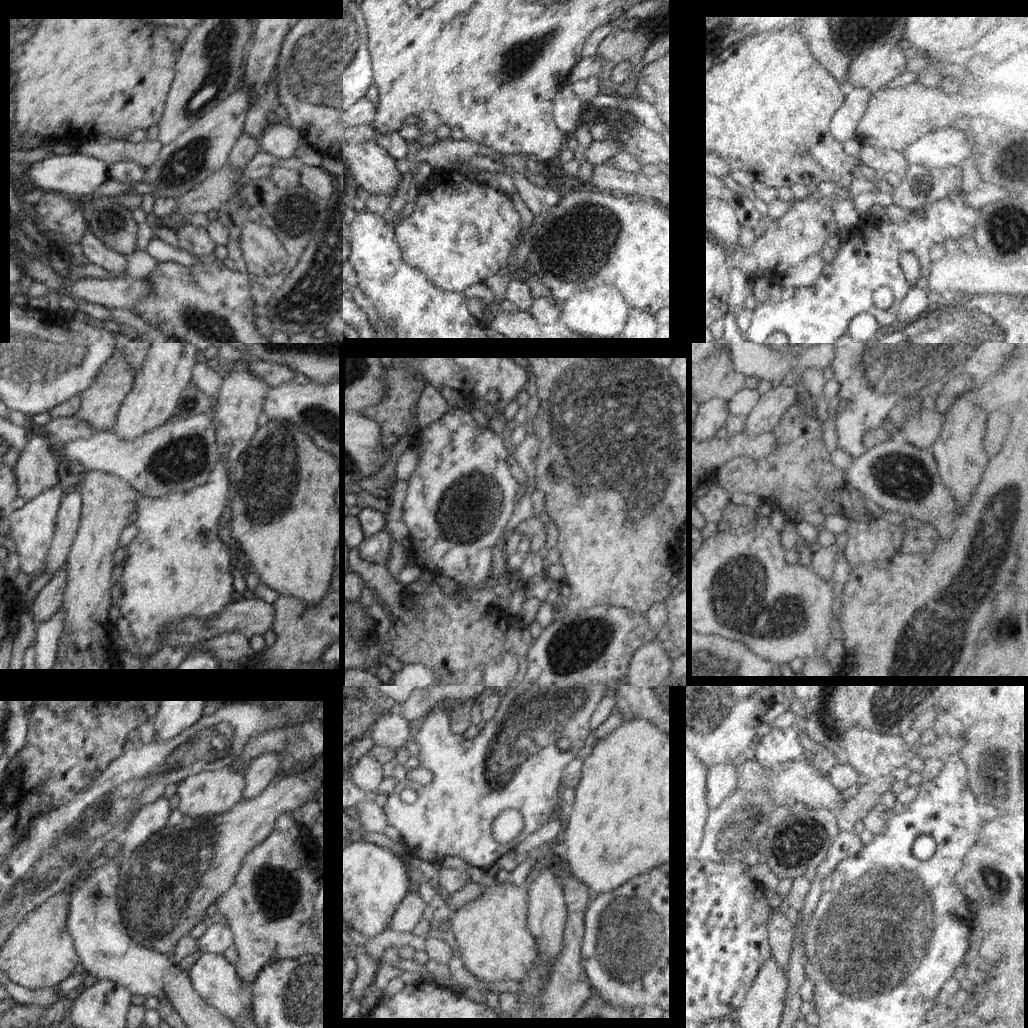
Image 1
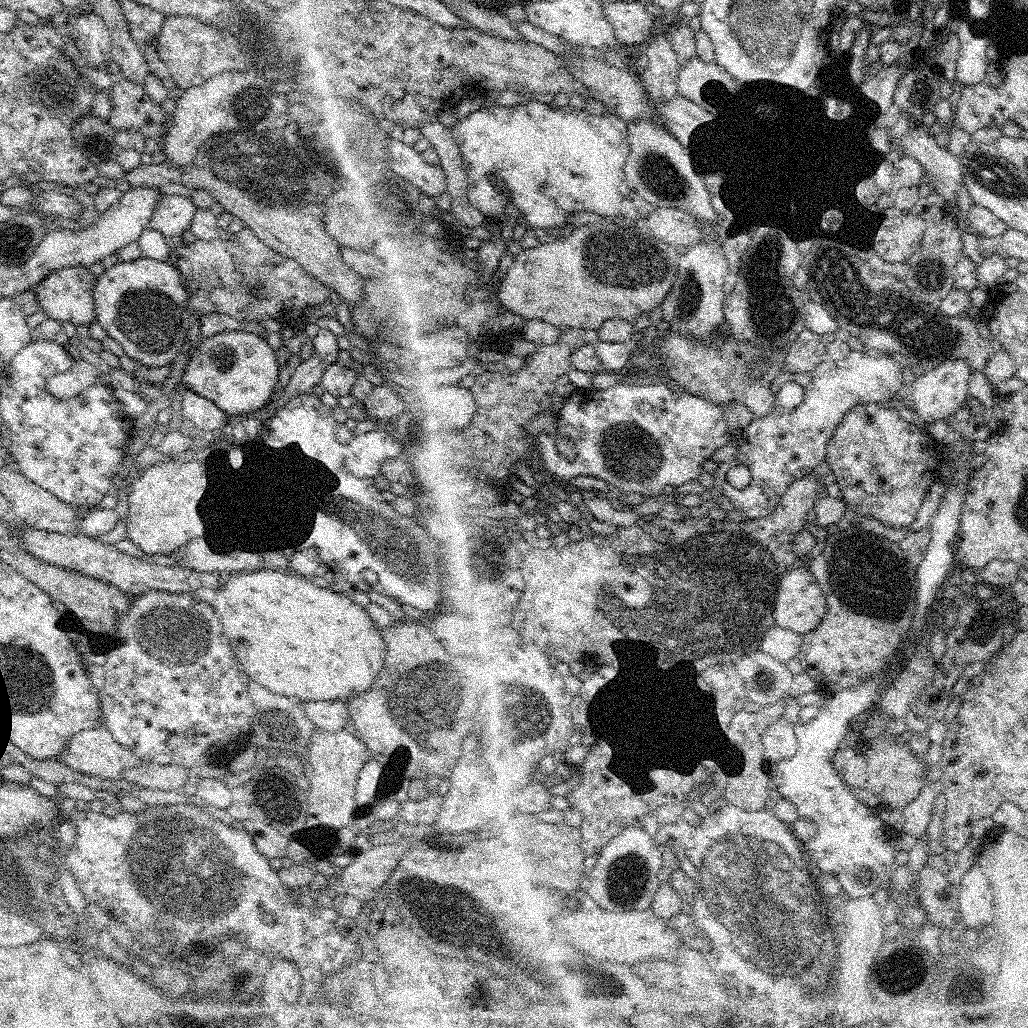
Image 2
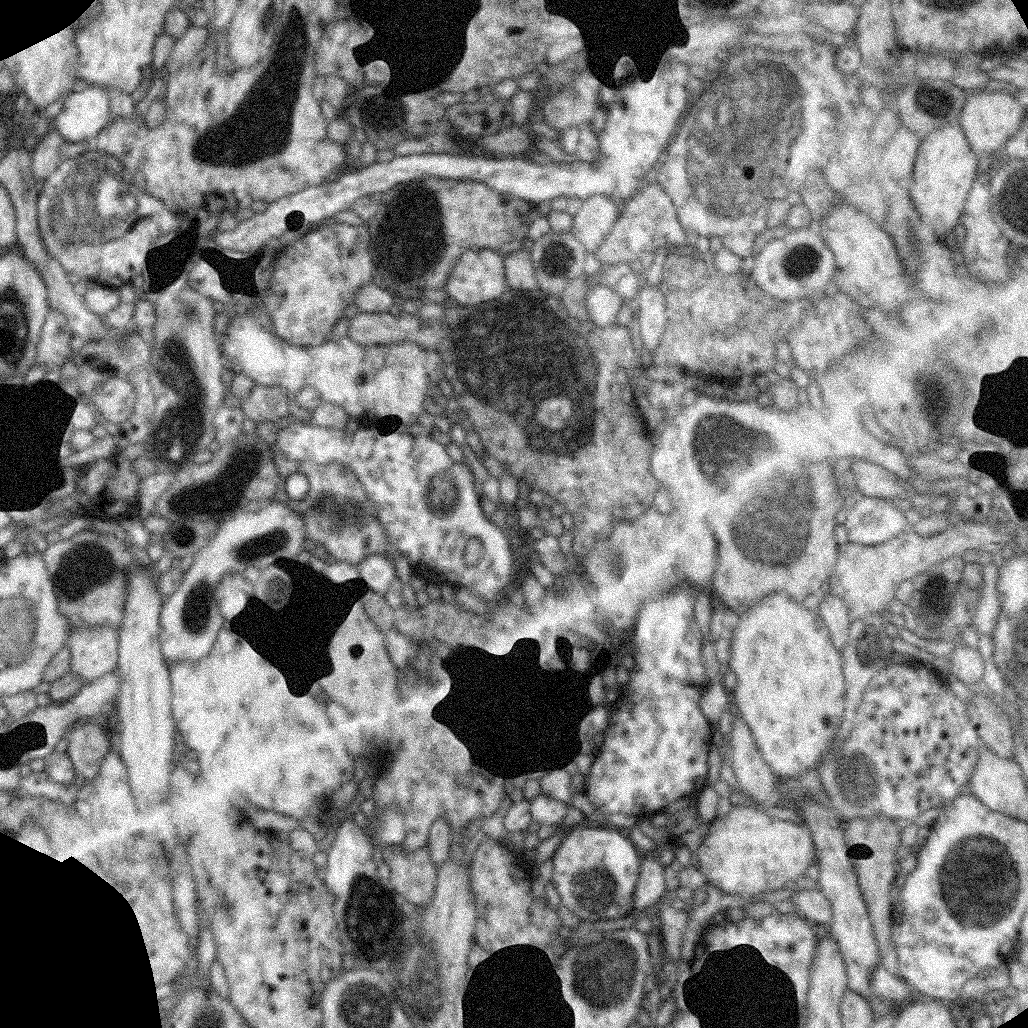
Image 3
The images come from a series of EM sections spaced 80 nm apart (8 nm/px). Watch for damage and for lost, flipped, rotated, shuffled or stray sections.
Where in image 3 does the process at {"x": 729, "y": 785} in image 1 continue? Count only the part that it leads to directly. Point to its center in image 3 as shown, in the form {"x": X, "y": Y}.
{"x": 833, "y": 612}

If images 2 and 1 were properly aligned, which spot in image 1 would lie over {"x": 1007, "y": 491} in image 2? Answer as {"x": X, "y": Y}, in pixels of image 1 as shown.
{"x": 484, "y": 109}

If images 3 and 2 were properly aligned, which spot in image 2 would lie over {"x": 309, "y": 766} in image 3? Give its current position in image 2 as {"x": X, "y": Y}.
{"x": 480, "y": 174}

